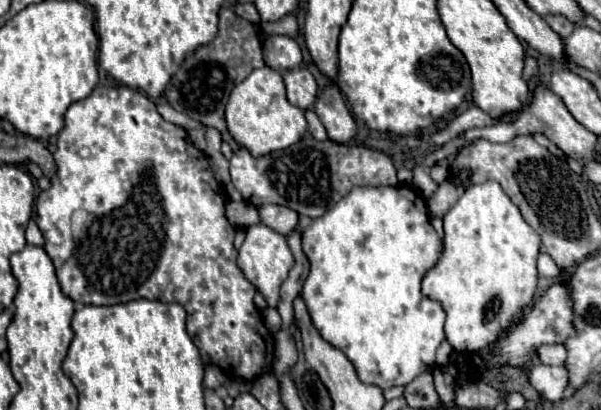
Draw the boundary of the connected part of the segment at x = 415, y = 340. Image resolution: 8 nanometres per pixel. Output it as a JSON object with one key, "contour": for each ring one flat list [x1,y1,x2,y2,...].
{"contour":[[355,186,355,190,351,190,351,194,347,194,347,198,341,198,333,210,329,210,327,214,315,218,311,222,309,228,303,230,303,252,307,254,309,262,311,262,311,270,309,276,303,284,303,300,307,304,307,310,311,314,311,320,315,324,315,328,319,330,319,334,333,344,335,348,339,348,355,366,357,376,361,382,365,384,373,384,379,386,381,390,387,390,391,386,405,386,409,384,415,376,433,370,435,364,435,352,439,348,439,344,445,340,443,334,443,322,445,322,445,312,441,308,441,304,429,300,427,296,421,294,421,278,425,276,427,270,431,270,439,258,439,250,441,250,441,242,437,232,433,230,431,222,429,222,429,214,427,214,427,202,421,196,421,192,417,192,411,186]]}

